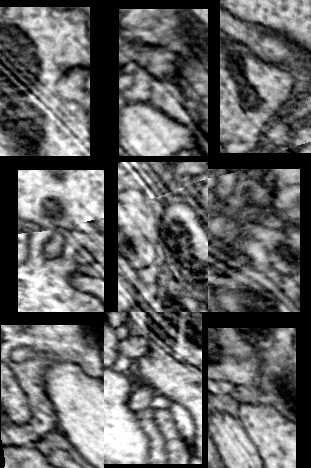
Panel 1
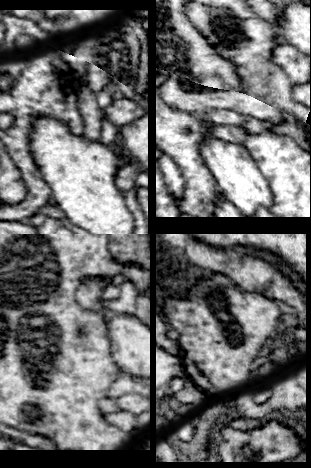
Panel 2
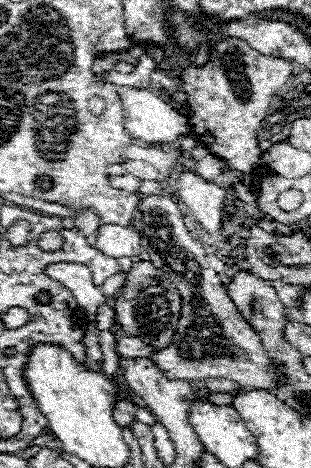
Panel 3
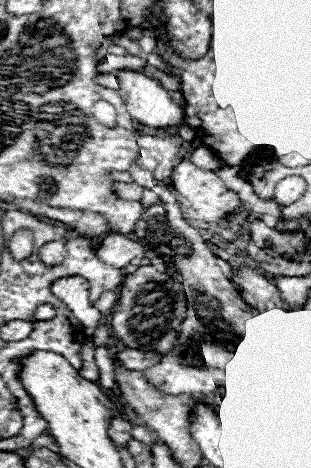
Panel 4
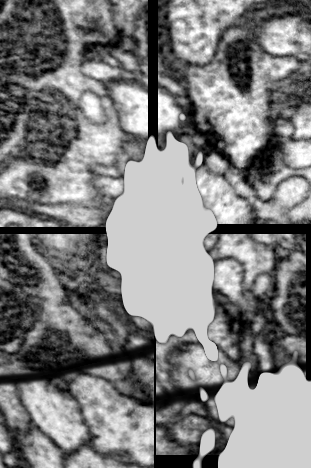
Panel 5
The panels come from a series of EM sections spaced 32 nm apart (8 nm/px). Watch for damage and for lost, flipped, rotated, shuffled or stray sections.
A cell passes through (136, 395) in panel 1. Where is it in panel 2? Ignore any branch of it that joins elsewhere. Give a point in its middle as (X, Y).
(125, 180)

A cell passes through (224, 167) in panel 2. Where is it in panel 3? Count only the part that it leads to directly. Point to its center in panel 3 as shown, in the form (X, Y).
(223, 432)

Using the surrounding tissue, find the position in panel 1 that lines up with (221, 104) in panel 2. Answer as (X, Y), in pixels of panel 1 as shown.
(218, 377)

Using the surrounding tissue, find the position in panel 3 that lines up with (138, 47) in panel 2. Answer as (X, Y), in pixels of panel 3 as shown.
(176, 300)

